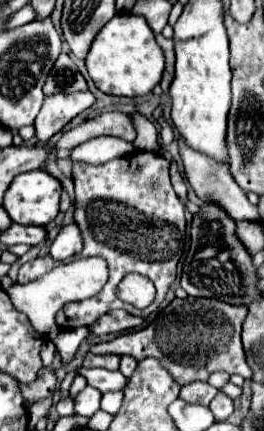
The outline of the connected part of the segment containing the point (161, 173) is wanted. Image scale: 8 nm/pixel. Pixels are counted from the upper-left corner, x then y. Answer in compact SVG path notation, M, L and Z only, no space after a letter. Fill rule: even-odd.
M134 151L132 155L116 157L98 167L74 163L72 179L76 189L74 221L80 225L84 237L82 257L104 257L108 261L110 279L96 297L78 303L66 303L66 307L62 307L56 315L58 329L66 331L74 327L90 327L112 309L124 309L132 315L148 317L164 301L170 285L176 279L176 267L182 255L182 241L186 233L184 205L170 185L168 161L158 153ZM132 271L148 275L156 285L156 299L146 309L136 309L116 299L116 285L126 273Z

